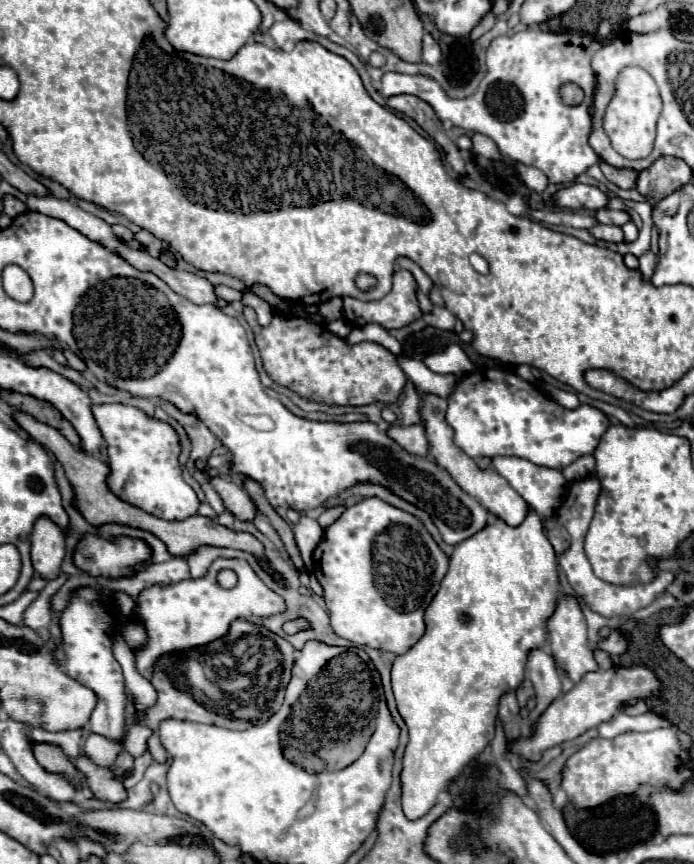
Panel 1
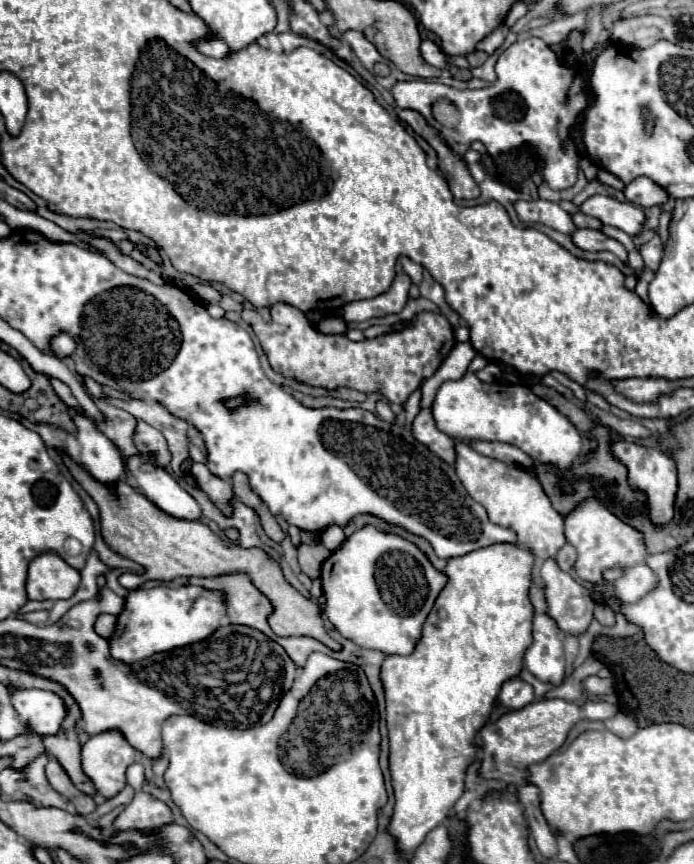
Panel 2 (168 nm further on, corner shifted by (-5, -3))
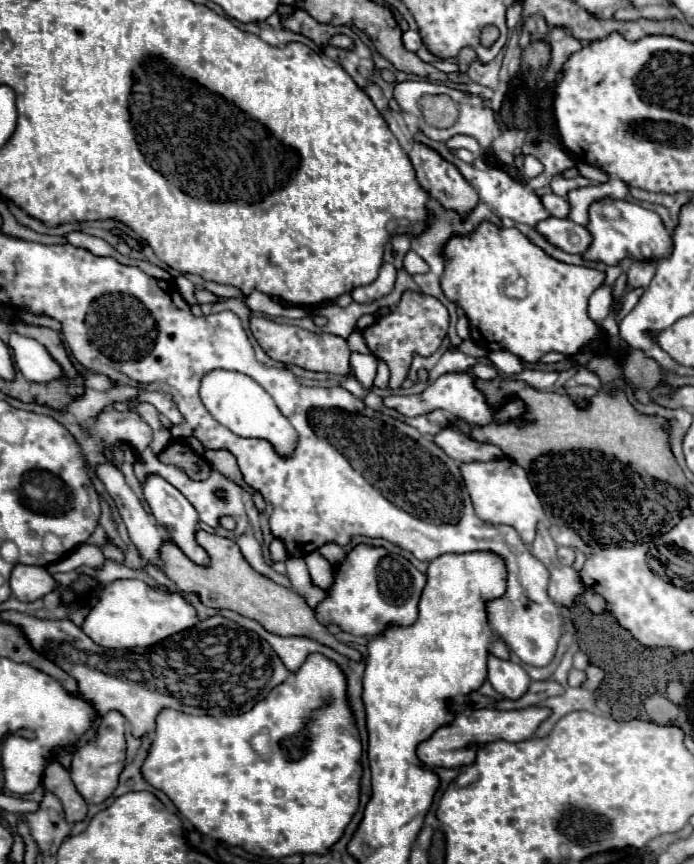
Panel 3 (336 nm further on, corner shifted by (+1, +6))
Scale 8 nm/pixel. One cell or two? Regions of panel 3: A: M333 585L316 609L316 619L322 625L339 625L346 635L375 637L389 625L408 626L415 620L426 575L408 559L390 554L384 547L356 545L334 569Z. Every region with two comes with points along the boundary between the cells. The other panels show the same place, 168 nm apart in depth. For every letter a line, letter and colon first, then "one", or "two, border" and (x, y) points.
A: one

